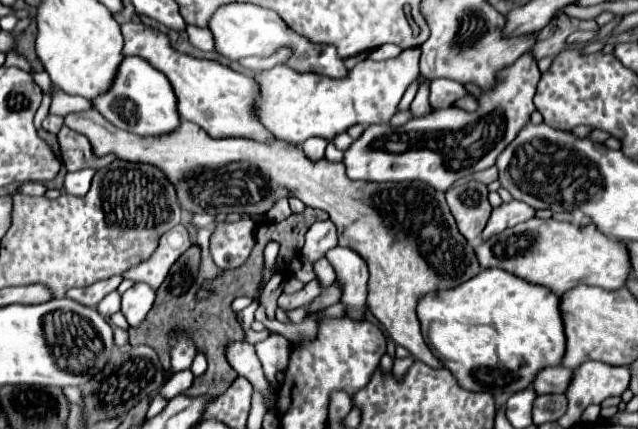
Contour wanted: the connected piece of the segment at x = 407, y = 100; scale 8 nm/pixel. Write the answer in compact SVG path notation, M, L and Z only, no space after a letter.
M416 79L416 81L412 81L412 85L406 89L406 93L404 93L404 97L402 97L400 105L398 105L398 109L400 109L400 111L404 111L404 109L408 109L408 107L410 107L410 103L412 103L412 99L414 99L416 91L418 91L418 85L420 85L420 81Z

